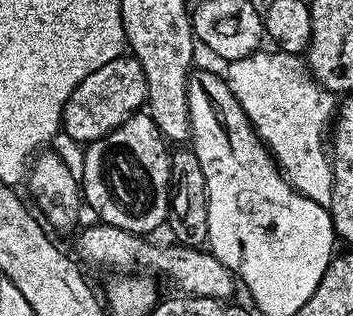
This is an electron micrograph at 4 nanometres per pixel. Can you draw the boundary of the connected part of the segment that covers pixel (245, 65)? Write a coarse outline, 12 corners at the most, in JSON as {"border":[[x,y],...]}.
{"border":[[296,54],[224,80],[289,185],[329,207],[337,101]]}

